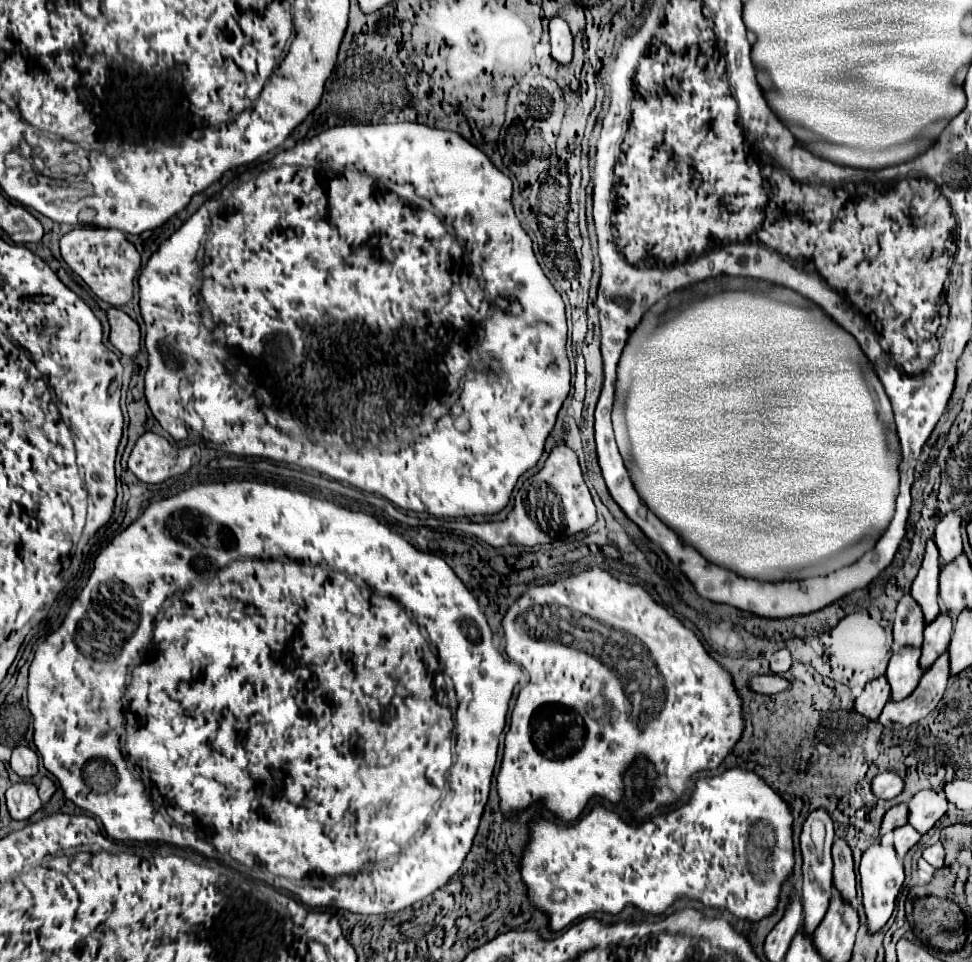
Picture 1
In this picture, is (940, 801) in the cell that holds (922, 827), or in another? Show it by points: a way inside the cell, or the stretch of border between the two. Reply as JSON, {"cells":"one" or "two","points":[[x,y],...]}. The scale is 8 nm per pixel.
{"cells":"one","points":[[919,817]]}

